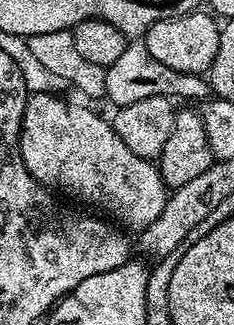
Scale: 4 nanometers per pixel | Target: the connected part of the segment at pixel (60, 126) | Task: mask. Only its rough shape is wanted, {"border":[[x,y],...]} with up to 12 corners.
{"border":[[58,94],[28,98],[25,169],[124,228],[169,188],[114,126]]}

